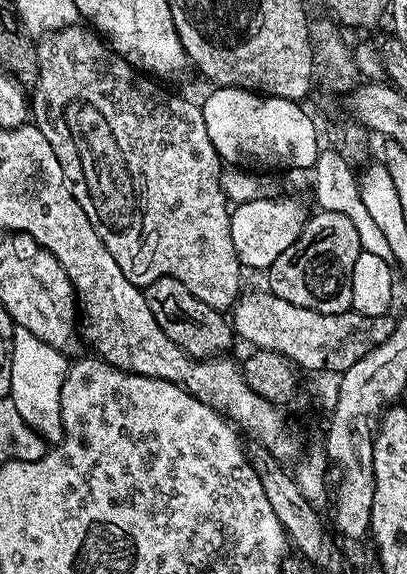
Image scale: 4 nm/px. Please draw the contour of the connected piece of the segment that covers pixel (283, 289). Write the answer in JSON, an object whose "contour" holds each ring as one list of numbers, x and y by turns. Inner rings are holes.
{"contour":[[321,211,315,214,315,217,313,214,303,224,302,234,296,239,296,243,292,243,292,247,288,247,288,251,284,251,284,255,280,255,280,259,270,265,268,289,275,297,296,303,296,307,308,307,321,313,344,313,352,305,352,273,357,256,362,253,360,235,356,235,356,227,352,227,352,219,348,219,348,215]]}

